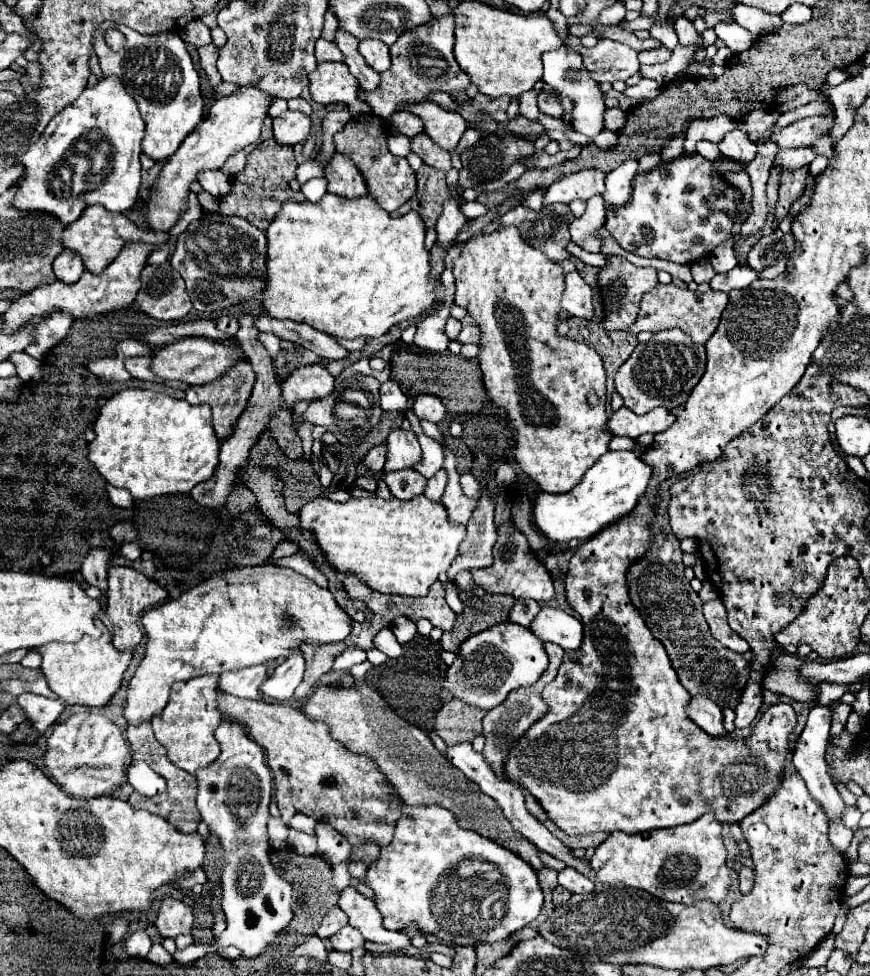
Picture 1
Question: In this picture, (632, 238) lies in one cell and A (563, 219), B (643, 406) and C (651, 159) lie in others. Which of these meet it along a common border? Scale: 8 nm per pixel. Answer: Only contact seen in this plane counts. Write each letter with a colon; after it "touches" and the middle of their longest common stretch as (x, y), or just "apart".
A: apart
B: apart
C: touches (650, 169)

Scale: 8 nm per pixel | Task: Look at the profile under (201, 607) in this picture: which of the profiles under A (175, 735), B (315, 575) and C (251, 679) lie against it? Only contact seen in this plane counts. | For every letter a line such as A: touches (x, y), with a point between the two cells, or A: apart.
A: touches (177, 682)
B: touches (301, 573)
C: touches (243, 668)

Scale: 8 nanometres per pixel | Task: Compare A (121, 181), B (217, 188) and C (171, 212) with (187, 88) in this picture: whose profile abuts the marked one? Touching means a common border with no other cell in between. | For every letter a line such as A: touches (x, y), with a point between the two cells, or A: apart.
A: touches (137, 107)
B: apart
C: touches (188, 135)

